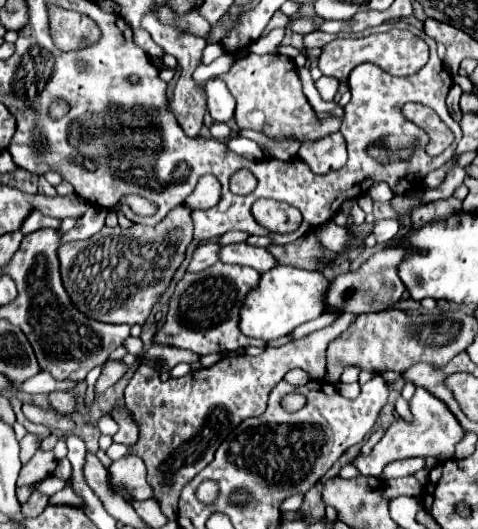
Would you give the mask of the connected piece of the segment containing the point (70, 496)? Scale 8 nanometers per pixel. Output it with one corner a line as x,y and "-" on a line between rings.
68,479
68,481
66,481
66,487
64,487
62,491
58,491
56,495
52,495
48,503
50,503
50,505
68,505
68,507
84,509
84,499
72,489
72,479

